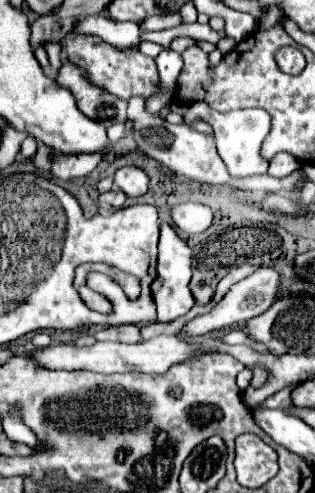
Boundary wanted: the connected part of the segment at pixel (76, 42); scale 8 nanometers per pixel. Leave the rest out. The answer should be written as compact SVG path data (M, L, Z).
M72 35L66 41L62 41L62 49L66 51L68 59L80 65L98 87L108 89L112 95L120 99L130 99L134 95L150 97L158 89L158 73L156 69L152 69L150 57L138 51L130 51L126 57L122 51L104 43L100 37L90 37L90 35Z

